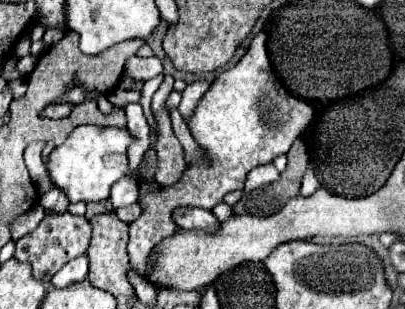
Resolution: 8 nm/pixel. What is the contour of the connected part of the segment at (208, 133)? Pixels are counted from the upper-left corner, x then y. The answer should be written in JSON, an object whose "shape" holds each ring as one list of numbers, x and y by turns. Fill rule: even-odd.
{"shape":[[266,31,258,32,242,60,230,70,218,74,188,122,192,136,204,146,212,162,208,166,188,166,176,184,162,186,158,194,150,194,148,180,140,180,138,202,144,206,144,214,130,224,128,256,130,264,138,270,138,276,156,292,164,290,164,286,150,280,150,256,162,240,180,232,180,226,172,220,172,212,180,206,212,210,216,204,222,204,228,192,244,188,246,176,252,168,270,164,280,154,288,154,294,140,306,134,314,122,314,108,292,96,280,80,276,80,266,50,266,38]]}

